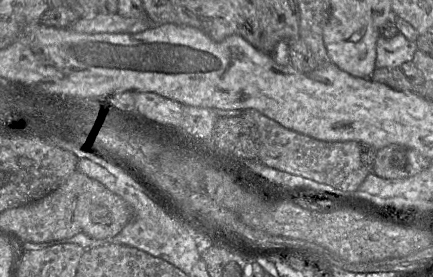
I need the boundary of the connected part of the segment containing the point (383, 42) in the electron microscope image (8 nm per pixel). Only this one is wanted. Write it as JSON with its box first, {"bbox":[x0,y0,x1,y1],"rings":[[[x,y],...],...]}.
{"bbox":[375,32,417,68],"rings":[[[401,32],[389,39],[379,36],[376,41],[375,68],[400,68],[404,62],[413,59],[414,53],[417,49],[416,42],[409,41]]]}

